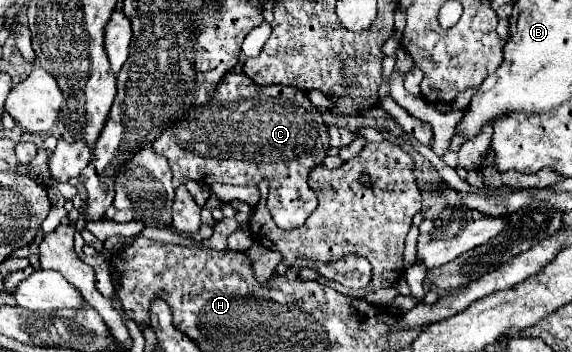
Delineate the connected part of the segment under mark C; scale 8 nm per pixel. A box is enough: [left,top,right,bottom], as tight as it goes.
[153,72,329,228]

